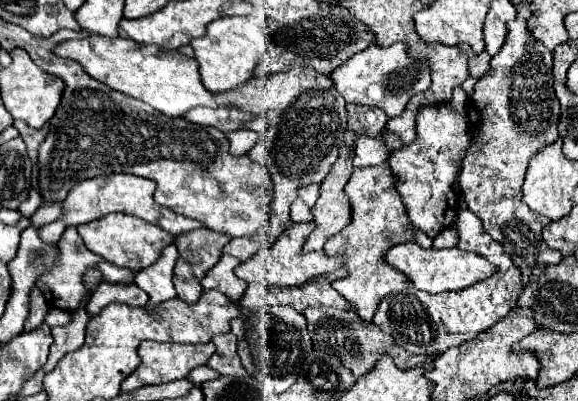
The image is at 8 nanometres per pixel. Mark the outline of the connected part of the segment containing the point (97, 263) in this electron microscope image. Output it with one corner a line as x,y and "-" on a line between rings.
68,226
66,232
62,234
60,242
58,242
58,250
60,250
60,258
58,258
58,266
54,266
52,270
48,270
46,274
42,274
42,278
38,278
36,286
42,290
48,306
52,308
60,308
66,312
74,312
78,306
82,306
90,296
86,284
84,284
84,274
88,270
98,270
102,274
102,282
108,284
132,284
134,282
134,272
130,268
122,268
122,266
114,266
110,262
106,262
102,256
90,252
82,238
78,236
74,226

